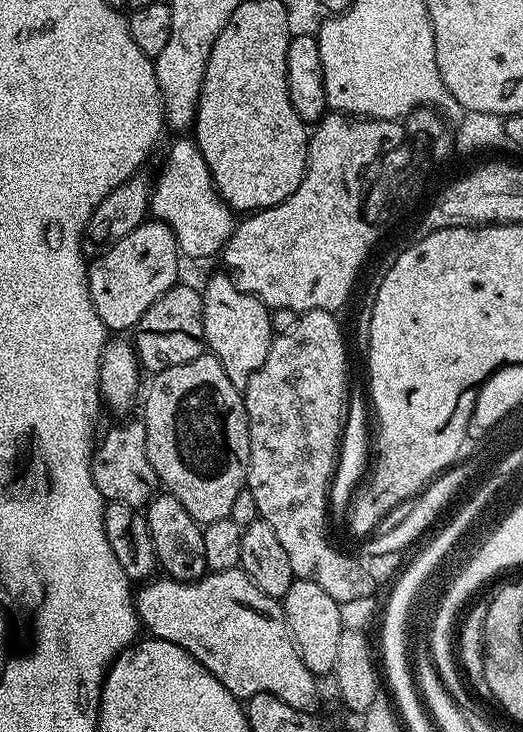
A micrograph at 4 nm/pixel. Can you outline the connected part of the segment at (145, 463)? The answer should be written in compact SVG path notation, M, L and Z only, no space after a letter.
M139 419L118 425L105 436L103 433L92 458L92 477L105 501L117 500L126 502L126 506L143 509L157 495L156 471L146 454L146 430Z

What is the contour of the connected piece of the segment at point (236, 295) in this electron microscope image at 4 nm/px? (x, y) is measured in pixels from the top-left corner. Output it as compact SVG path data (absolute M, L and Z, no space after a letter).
M221 274L212 276L202 284L204 297L204 342L207 351L222 362L222 370L226 370L226 378L234 382L234 386L243 389L250 378L266 362L266 354L272 345L272 317L269 309L256 296L243 292L232 281L231 276Z

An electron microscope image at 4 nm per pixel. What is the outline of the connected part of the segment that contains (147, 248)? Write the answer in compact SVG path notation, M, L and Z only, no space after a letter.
M155 218L145 219L126 238L109 244L103 252L99 253L88 264L88 289L90 298L94 302L94 310L98 318L102 318L105 328L112 334L124 334L124 331L135 329L136 323L150 310L150 306L158 299L167 288L177 283L180 272L180 260L182 261L181 245L176 243L176 236L168 224Z

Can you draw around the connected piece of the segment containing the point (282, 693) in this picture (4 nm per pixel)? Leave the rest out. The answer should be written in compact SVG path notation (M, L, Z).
M240 568L208 572L200 580L193 580L191 584L171 578L156 579L141 583L134 592L136 614L140 618L143 631L149 637L182 646L241 702L247 702L256 694L274 694L282 698L286 706L294 706L302 713L307 713L308 708L317 706L316 677L312 675L306 662L302 662L294 646L284 617L283 603L277 597L267 596Z

